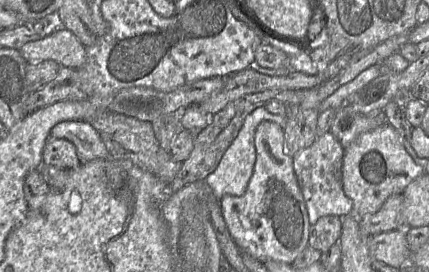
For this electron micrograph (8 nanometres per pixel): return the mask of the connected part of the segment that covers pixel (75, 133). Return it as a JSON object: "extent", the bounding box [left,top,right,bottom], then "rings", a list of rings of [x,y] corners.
{"extent":[50,122,110,163],"rings":[[[60,122],[51,129],[50,138],[66,139],[72,142],[81,163],[110,157],[99,133],[89,122]]]}

